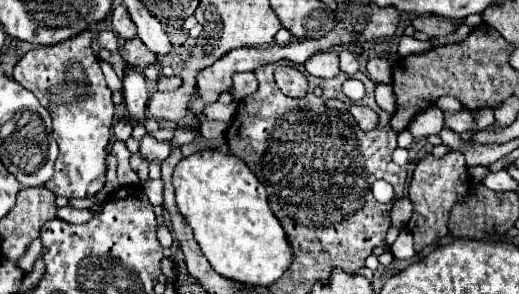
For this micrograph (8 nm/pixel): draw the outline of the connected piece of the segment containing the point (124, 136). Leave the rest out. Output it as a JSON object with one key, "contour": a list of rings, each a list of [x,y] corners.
{"contour":[[[121,120],[121,122],[117,122],[117,124],[113,126],[113,138],[115,138],[115,140],[121,140],[121,142],[127,142],[127,140],[131,138],[131,130],[133,130],[131,122]]]}

